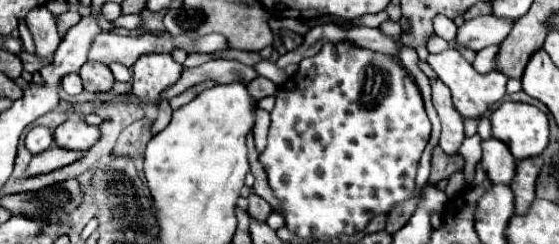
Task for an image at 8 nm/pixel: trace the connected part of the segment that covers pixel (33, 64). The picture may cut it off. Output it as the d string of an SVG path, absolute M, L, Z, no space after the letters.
M21 53L21 61L23 61L23 67L25 67L25 71L29 71L29 73L35 73L35 71L39 71L47 61L43 61L43 59L39 59L37 55L31 55L31 53Z

